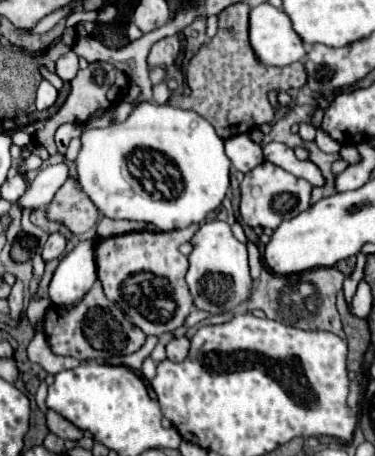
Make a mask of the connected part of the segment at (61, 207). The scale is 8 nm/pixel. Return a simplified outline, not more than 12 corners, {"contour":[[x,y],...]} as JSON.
{"contour":[[70,177],[46,205],[46,219],[74,235],[98,223],[98,209]]}

